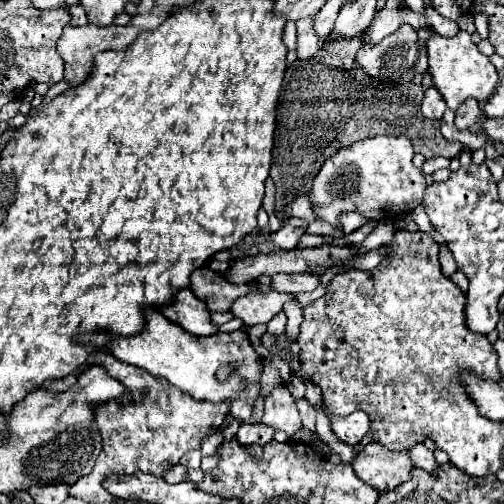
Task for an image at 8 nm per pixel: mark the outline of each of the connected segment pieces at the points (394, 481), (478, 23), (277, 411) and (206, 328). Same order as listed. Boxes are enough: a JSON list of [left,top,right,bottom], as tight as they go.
[[353,442,415,493],[473,13,489,39],[263,385,301,439],[159,289,217,335]]

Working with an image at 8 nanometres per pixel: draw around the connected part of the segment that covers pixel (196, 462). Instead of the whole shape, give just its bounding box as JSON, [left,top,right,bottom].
[180,450,202,468]

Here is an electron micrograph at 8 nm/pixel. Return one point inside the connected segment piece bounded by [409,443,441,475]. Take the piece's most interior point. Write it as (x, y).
(424, 458)

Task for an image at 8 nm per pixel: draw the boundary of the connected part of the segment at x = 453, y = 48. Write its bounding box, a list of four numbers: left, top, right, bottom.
[427,31,499,109]

